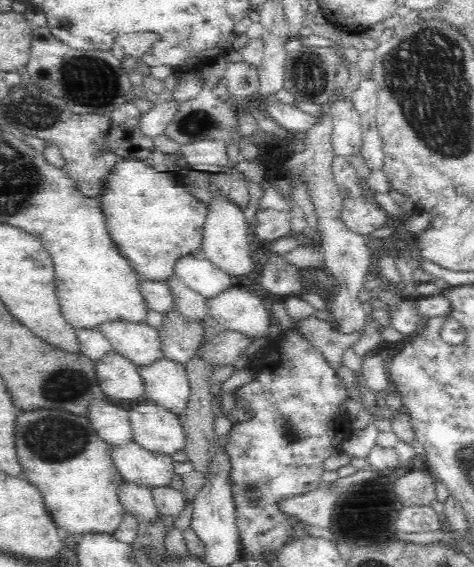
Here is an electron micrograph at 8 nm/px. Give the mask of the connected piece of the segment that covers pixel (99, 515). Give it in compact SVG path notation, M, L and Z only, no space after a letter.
M57 409L19 412L19 430L17 432L19 432L16 442L17 455L23 468L23 477L41 492L53 523L64 528L69 535L113 535L114 532L117 532L123 515L126 514L119 501L119 491L125 482L113 463L112 448L99 438L87 417L79 418L79 416L57 411Z

